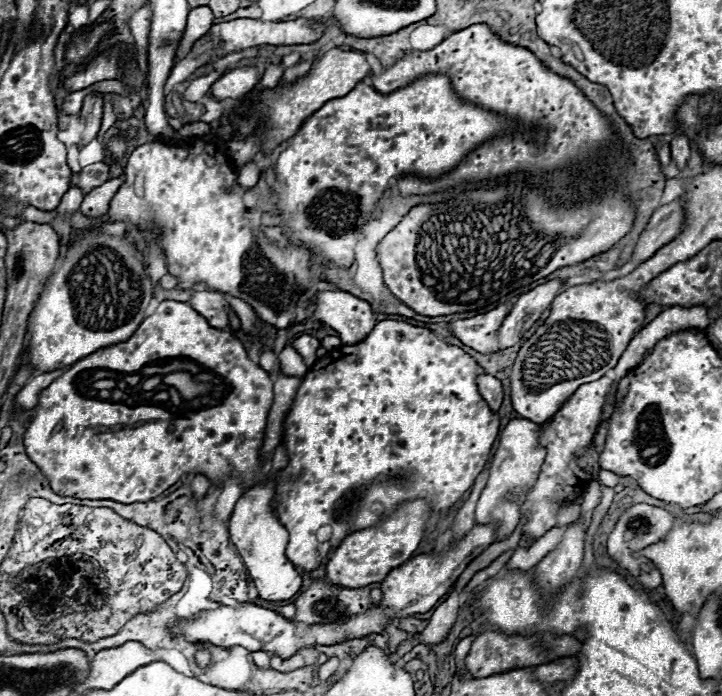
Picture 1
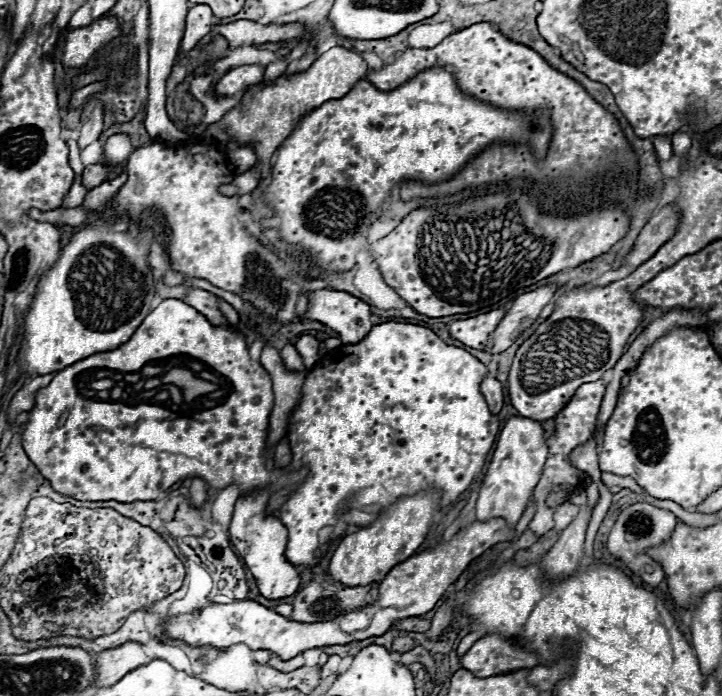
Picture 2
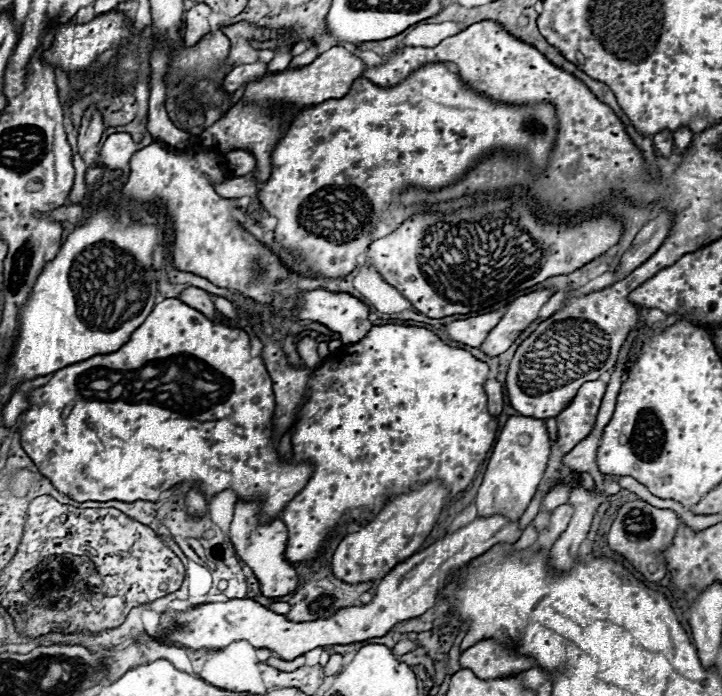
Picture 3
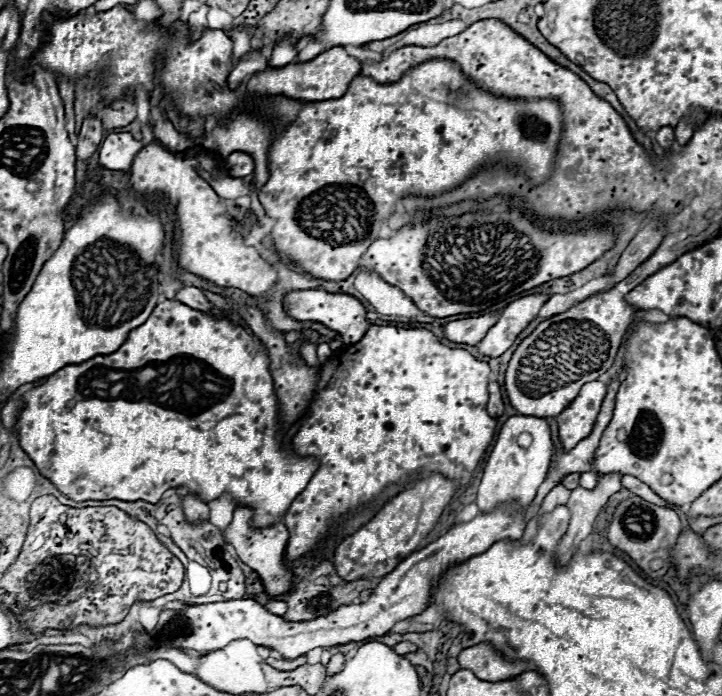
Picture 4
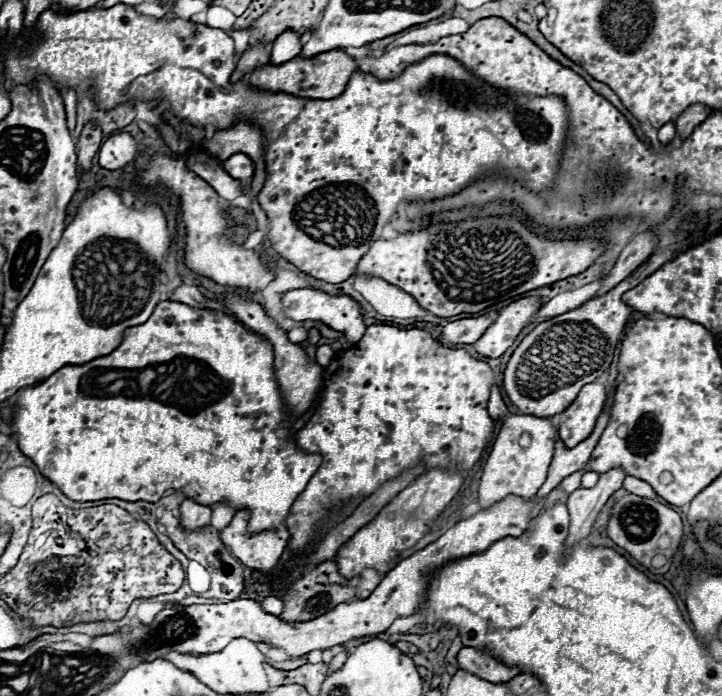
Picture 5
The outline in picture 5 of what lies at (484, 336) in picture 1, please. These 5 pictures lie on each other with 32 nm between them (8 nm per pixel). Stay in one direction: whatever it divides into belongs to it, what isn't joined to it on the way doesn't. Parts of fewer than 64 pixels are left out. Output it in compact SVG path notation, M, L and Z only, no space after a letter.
M486 314L486 316L480 316L480 318L464 318L464 320L450 322L442 328L440 342L474 344L486 332L486 328L494 322L494 318L496 318L494 314Z

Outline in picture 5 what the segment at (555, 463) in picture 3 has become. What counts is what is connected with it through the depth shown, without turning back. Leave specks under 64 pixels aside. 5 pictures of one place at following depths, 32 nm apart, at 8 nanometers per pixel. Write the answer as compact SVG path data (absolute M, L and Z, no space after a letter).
M590 382L582 386L576 400L562 414L558 414L560 440L568 448L580 444L592 434L596 420L604 408L604 400L606 400L606 386Z

